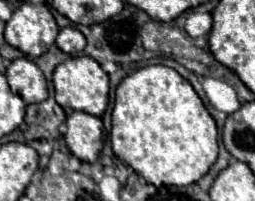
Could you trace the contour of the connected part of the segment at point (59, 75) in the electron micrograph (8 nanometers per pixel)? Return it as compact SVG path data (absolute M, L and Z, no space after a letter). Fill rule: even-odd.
M80 55L80 57L70 57L64 63L60 63L54 69L54 91L56 91L56 101L60 107L64 109L72 109L72 111L84 111L90 115L100 117L106 107L108 107L108 75L102 71L102 67L88 55Z

